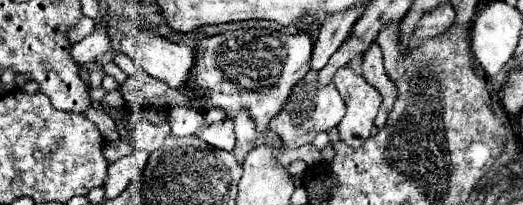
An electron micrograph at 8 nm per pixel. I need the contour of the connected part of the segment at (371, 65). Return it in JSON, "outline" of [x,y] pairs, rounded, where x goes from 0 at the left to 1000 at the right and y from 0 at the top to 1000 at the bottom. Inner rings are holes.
{"outline":[[[713,215],[698,263],[694,263],[694,380],[725,439],[725,459],[732,468],[732,498],[728,498],[728,527],[725,527],[725,556],[717,576],[717,615],[721,624],[732,624],[748,537],[751,537],[751,507],[759,488],[759,420],[748,400],[748,380],[740,371],[736,332],[732,332],[732,263],[728,263],[728,234],[721,215]]]}

